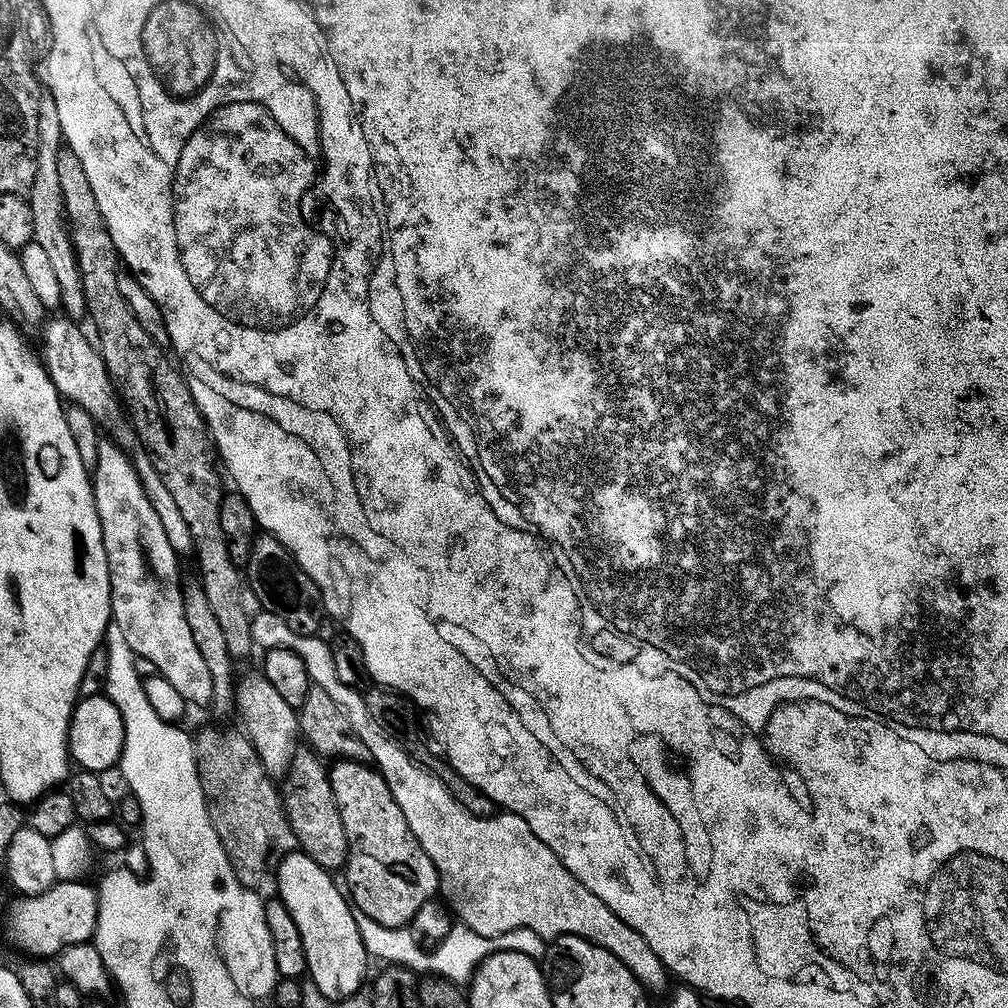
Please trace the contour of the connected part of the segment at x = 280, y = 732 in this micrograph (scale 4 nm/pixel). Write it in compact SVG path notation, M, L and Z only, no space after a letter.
M259 671L236 680L235 711L240 711L242 731L252 741L254 750L266 770L266 774L273 778L280 778L287 773L288 765L297 751L296 739L301 739L300 717L297 709L290 706L279 696L278 690L270 686L270 682Z

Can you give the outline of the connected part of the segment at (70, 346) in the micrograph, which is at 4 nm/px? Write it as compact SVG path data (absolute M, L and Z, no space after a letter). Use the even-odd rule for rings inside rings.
M61 317L47 319L42 328L45 346L42 362L48 371L48 377L65 401L82 406L97 423L116 423L120 418L120 400L99 349L90 338L88 340L74 320ZM116 406L118 409L114 408Z

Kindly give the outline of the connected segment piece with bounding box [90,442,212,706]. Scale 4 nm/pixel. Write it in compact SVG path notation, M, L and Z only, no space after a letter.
M116 442L101 443L98 450L98 458L96 459L94 467L90 472L90 479L92 482L92 493L94 494L94 502L98 510L98 518L102 526L102 546L106 550L106 562L108 563L108 574L110 576L110 598L112 599L112 618L111 623L118 626L118 630L122 630L122 638L126 638L126 646L130 646L130 650L141 661L149 660L153 664L155 671L161 676L164 676L170 685L174 686L181 694L184 701L189 705L204 704L204 706L211 705L212 702L212 682L210 680L210 670L206 668L206 662L202 659L202 654L198 654L198 646L194 646L194 637L190 634L190 626L186 626L186 614L184 613L184 593L182 591L182 575L180 576L180 568L176 565L178 562L178 555L175 550L171 548L170 541L166 538L166 531L163 530L161 522L158 520L158 513L151 506L145 491L139 482L139 476L135 472L135 466L130 459L128 452L125 451L120 444Z

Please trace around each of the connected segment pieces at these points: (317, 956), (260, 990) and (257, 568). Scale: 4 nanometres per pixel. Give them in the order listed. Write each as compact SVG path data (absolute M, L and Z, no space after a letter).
M297 850L283 856L276 867L276 891L286 910L290 910L290 918L298 925L298 934L302 934L310 983L318 986L326 998L345 1000L361 991L370 953L364 947L362 934L358 934L353 905L341 885L339 888L332 881L332 876L329 869L314 862L303 850Z
M241 889L234 902L226 906L226 910L220 915L219 925L216 927L216 944L223 964L230 971L239 992L253 1001L271 997L280 979L264 902L265 897L248 889Z
M271 534L257 535L246 565L246 584L251 595L252 592L256 595L259 607L270 614L278 614L278 618L282 618L282 622L286 622L294 634L314 636L319 633L320 624L326 618L320 588L305 574L302 566L298 566L278 538Z

